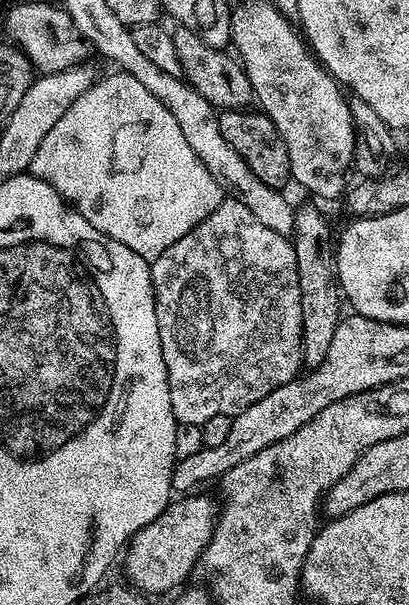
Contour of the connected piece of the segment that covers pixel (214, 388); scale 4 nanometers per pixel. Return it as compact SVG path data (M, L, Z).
M235 197L226 198L219 205L219 209L215 209L215 213L211 213L211 217L207 217L199 225L195 225L195 229L191 229L185 234L180 242L176 242L169 249L162 253L159 258L152 260L151 270L153 272L153 296L155 297L155 309L157 310L157 320L159 321L159 341L163 349L163 361L167 365L167 381L169 382L169 392L171 393L171 409L176 417L178 424L195 423L202 424L211 421L211 417L219 417L220 415L235 416L241 411L247 409L249 405L254 405L266 397L272 390L278 389L281 385L285 385L299 375L303 367L301 357L301 334L303 333L303 305L299 297L299 273L295 265L295 253L293 252L293 244L284 235L280 235L267 225L263 225L263 221L259 221L259 217L255 217L255 213L251 213L251 209L247 209L247 205L243 205Z

